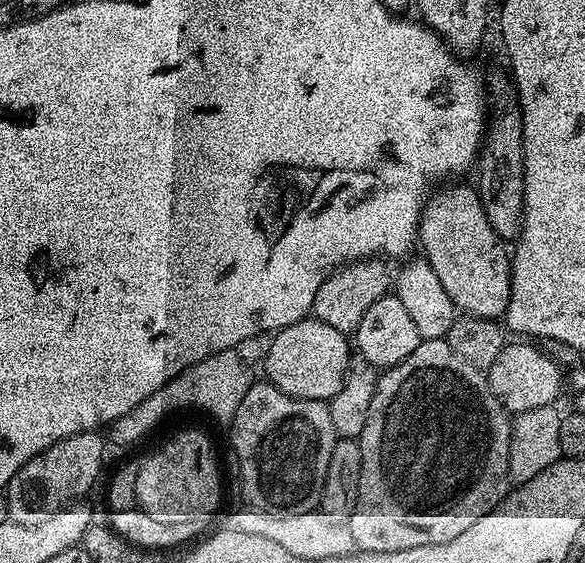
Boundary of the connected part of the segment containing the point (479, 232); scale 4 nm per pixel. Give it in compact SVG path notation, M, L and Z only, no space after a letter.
M458 184L435 189L426 200L426 206L422 209L422 220L418 224L420 250L421 246L423 250L421 253L432 268L432 272L436 272L452 304L463 315L471 318L501 319L510 303L511 255L502 247L505 246L503 239L499 238L492 224L488 224L488 216L484 212L484 204L480 200L477 189L473 185L454 185Z

